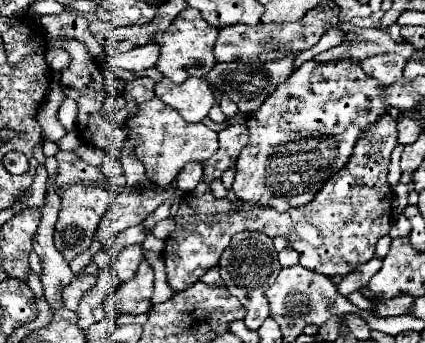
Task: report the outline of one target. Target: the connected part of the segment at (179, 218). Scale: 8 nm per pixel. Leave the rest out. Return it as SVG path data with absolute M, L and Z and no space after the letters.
M384 113L376 123L372 123L368 129L362 131L358 137L354 151L338 173L334 173L332 179L328 179L312 203L292 207L284 213L276 209L268 209L264 205L248 205L240 201L240 205L234 205L230 199L216 199L212 197L212 191L208 189L204 195L184 195L182 203L174 215L176 229L170 233L166 239L166 247L162 251L164 263L166 263L166 277L168 285L172 291L186 289L190 283L196 283L208 269L218 265L218 259L222 251L230 245L230 239L240 233L240 231L260 231L266 233L268 237L282 237L288 241L292 249L300 253L300 265L306 269L312 269L316 273L324 275L346 275L352 269L356 269L360 263L366 263L374 257L374 247L376 241L390 231L390 221L392 221L392 187L386 181L388 167L390 167L390 153L398 145L398 131L396 131L396 119L388 113Z

